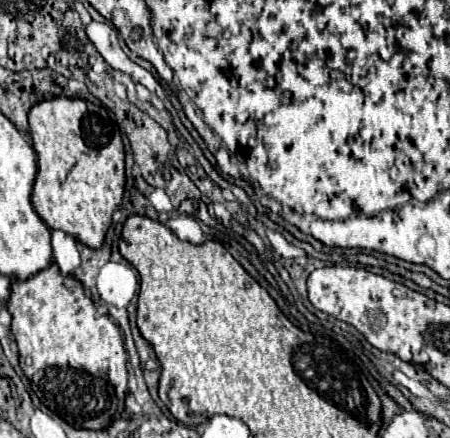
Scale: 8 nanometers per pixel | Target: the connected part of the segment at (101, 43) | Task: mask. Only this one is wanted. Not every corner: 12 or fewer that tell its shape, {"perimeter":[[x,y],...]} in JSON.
{"perimeter":[[91,21],[87,37],[101,57],[145,85],[151,93],[157,79],[131,61],[117,43],[117,33],[105,23]]}

